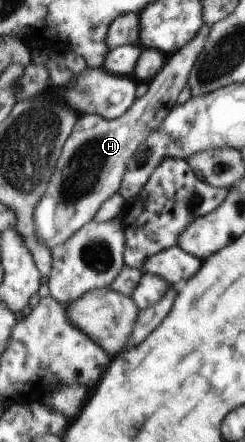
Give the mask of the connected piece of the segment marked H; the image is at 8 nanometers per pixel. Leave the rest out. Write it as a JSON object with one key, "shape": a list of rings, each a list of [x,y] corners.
{"shape":[[[204,24],[202,29],[188,44],[182,49],[178,49],[176,53],[166,57],[162,68],[147,83],[144,96],[135,98],[134,104],[131,104],[128,110],[122,113],[121,117],[107,119],[102,115],[95,114],[82,114],[80,116],[73,133],[70,135],[69,140],[66,141],[61,160],[57,164],[56,173],[50,179],[49,189],[46,191],[45,197],[38,203],[35,213],[39,239],[51,246],[51,249],[64,244],[83,226],[91,223],[96,218],[97,212],[105,209],[105,204],[109,198],[120,192],[128,161],[136,150],[140,148],[141,142],[144,142],[146,137],[165,120],[165,116],[170,112],[170,108],[176,105],[176,96],[186,86],[190,69],[193,68],[194,61],[197,60],[197,56],[205,45],[205,38],[209,36],[209,28],[210,26]]]}

